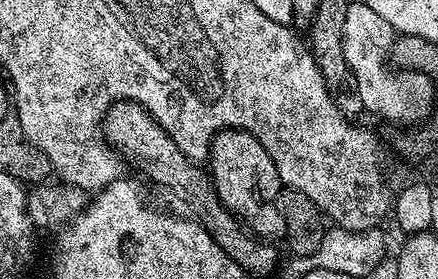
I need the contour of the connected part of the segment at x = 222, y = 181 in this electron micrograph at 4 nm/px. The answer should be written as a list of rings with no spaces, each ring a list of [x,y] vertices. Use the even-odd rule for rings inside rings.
[[[237,129],[219,131],[210,142],[208,171],[214,189],[218,192],[218,202],[231,215],[237,215],[257,238],[278,241],[285,236],[284,217],[277,204],[278,197],[284,190],[280,173],[276,173],[276,165],[272,157],[268,157],[268,149],[260,145],[258,138],[252,133]]]

